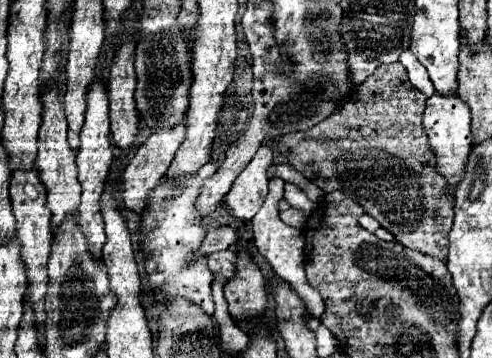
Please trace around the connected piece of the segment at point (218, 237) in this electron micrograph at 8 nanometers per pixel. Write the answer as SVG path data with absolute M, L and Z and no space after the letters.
M219 225L213 231L209 231L209 235L203 241L201 251L207 251L207 255L211 255L213 251L223 251L223 249L231 249L235 247L239 239L239 231L229 227L229 225Z

